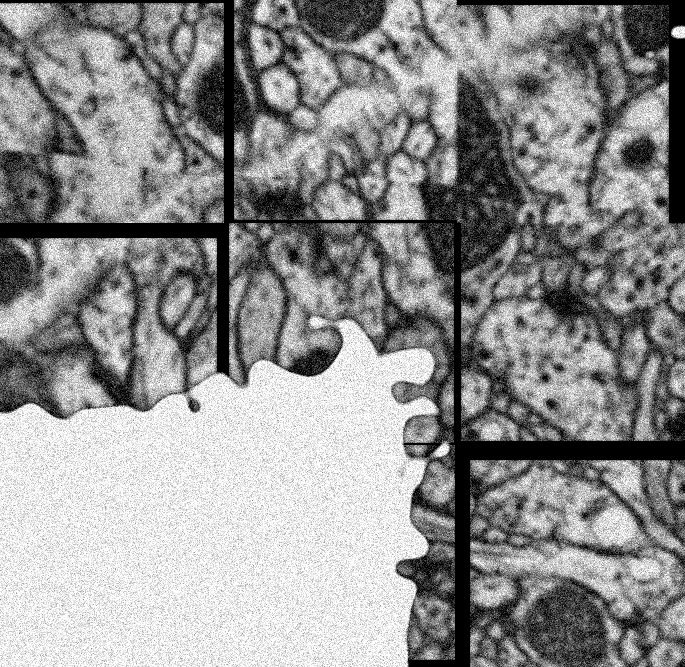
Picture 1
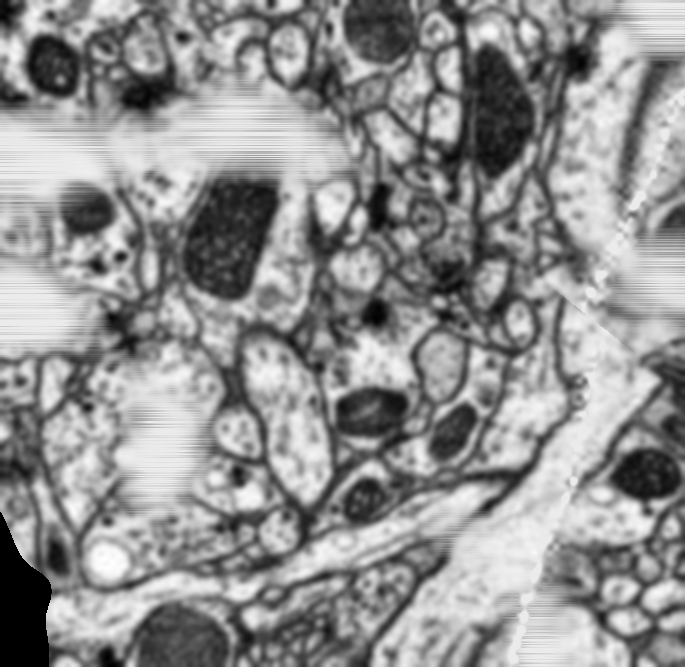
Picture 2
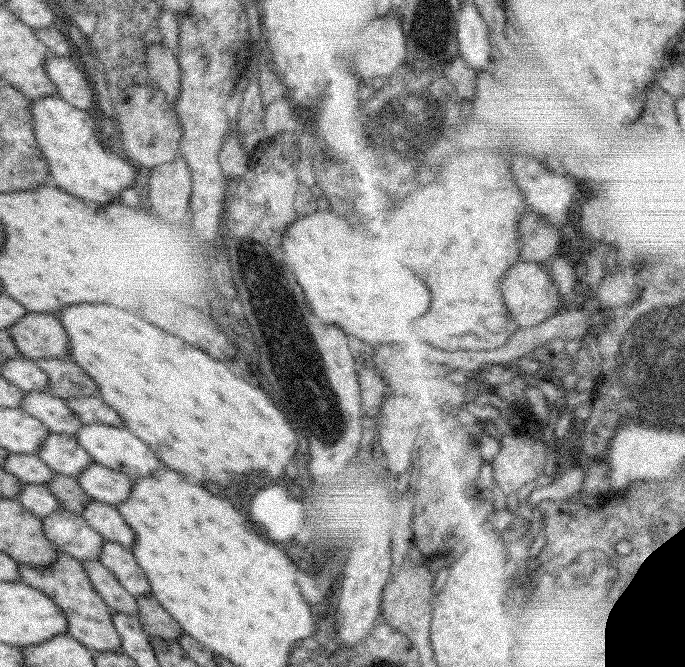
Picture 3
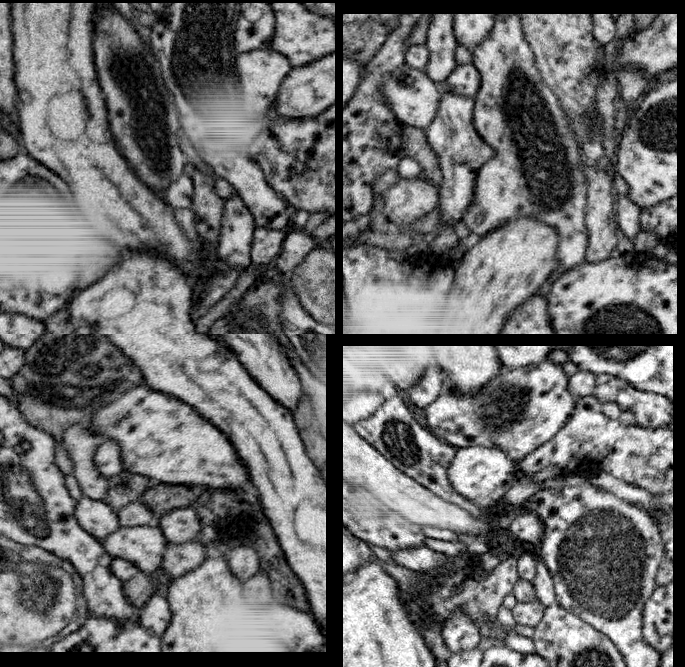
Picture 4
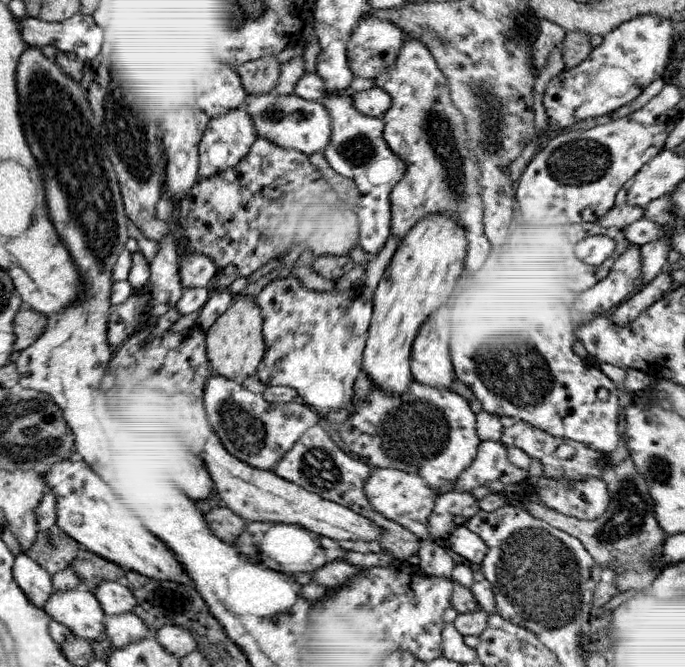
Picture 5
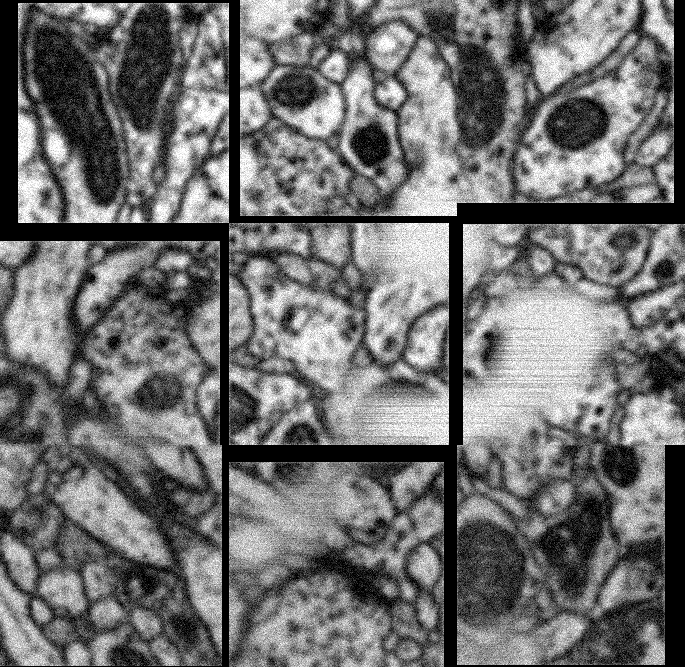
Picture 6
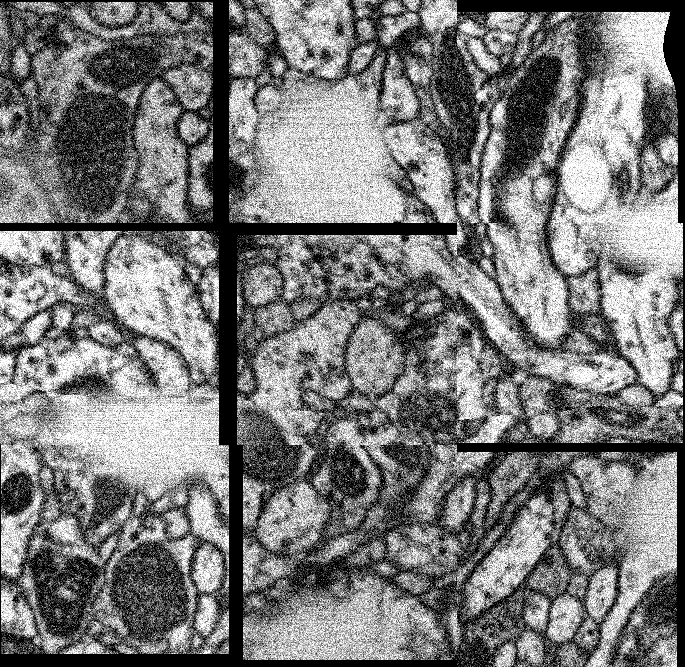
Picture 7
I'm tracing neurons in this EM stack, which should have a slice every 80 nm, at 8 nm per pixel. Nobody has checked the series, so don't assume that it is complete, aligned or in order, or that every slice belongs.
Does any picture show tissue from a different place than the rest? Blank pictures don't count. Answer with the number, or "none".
3

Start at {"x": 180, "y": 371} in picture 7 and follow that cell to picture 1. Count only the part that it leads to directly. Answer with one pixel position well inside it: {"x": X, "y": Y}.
{"x": 469, "y": 392}

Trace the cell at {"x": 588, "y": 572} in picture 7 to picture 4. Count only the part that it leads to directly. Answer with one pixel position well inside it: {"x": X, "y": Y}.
{"x": 124, "y": 491}

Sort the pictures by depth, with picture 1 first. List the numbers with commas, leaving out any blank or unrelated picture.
1, 2, 4, 5, 6, 7

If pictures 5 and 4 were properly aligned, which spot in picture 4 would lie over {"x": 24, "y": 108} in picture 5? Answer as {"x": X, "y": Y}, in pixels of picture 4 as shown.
{"x": 94, "y": 45}

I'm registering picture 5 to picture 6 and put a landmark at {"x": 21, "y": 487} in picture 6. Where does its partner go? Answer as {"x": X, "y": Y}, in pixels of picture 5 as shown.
{"x": 35, "y": 515}

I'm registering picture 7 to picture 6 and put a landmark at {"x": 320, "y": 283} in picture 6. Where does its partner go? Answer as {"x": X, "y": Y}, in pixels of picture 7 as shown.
{"x": 279, "y": 318}

